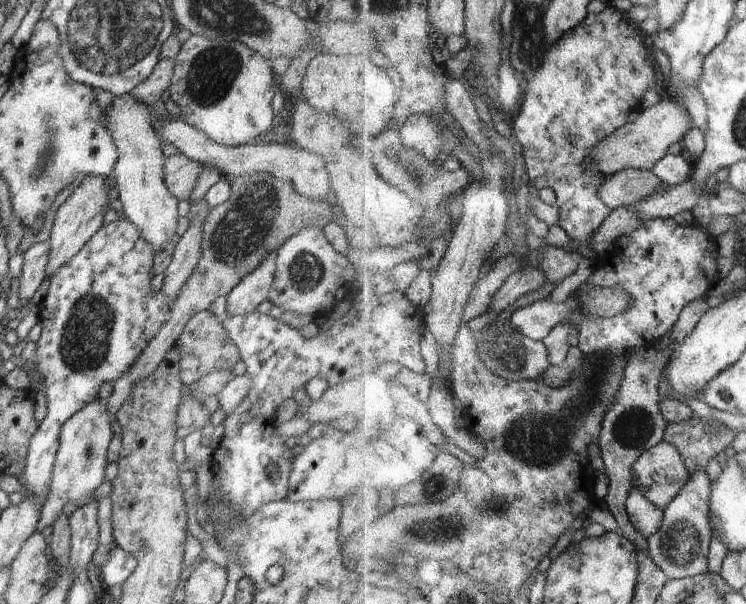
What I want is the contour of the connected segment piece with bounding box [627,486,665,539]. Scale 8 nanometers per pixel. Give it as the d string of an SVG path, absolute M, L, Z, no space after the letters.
M634 486L630 493L627 507L632 522L647 539L662 528L665 521L665 509L656 506L649 498L646 498L646 494L637 486Z

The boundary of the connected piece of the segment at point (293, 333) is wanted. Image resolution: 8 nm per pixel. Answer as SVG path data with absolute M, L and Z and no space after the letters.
M365 286L359 288L347 304L332 316L326 331L313 338L304 338L299 330L285 324L280 319L262 313L250 313L246 316L230 316L226 312L227 296L218 296L208 312L212 312L226 328L230 340L240 351L239 358L246 364L247 374L252 380L252 388L240 404L236 406L223 420L224 433L221 441L213 451L210 462L214 473L212 488L205 505L210 510L210 498L220 500L224 506L242 518L248 518L264 504L286 499L288 492L288 477L294 462L294 454L286 446L285 439L276 434L276 410L294 392L303 388L312 378L322 378L329 387L338 386L356 378L358 374L390 373L401 367L412 369L419 373L427 372L427 364L422 352L422 341L425 340L428 326L424 308L414 306L414 302L406 296L404 291L391 291L386 296L374 296Z

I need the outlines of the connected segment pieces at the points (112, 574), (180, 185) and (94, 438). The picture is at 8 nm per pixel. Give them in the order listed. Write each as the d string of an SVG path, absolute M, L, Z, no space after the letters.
M115 544L108 554L108 560L100 568L100 580L106 587L120 586L132 576L136 565L136 557Z
M182 153L165 157L164 184L174 198L189 200L203 166Z
M97 398L62 425L58 439L59 449L52 469L51 490L46 499L50 508L62 508L66 504L81 507L92 500L92 493L105 481L104 474L109 463L106 451L114 438L110 426L113 419L106 408L106 399Z

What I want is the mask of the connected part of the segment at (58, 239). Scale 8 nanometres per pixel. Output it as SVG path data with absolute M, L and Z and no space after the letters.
M88 174L58 208L48 240L50 242L48 266L46 266L48 277L51 277L64 264L68 264L82 250L86 242L100 230L100 227L104 224L104 214L114 204L114 200L110 197L110 192L106 177Z

